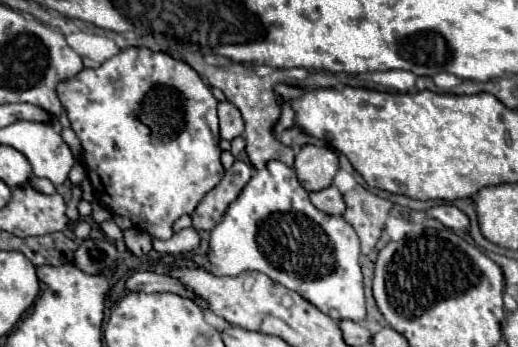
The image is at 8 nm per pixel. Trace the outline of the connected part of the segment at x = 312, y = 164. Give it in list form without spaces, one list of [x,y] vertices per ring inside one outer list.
[[[304,145],[296,157],[294,169],[300,185],[308,193],[322,191],[332,185],[332,179],[338,171],[338,155],[328,147]]]

